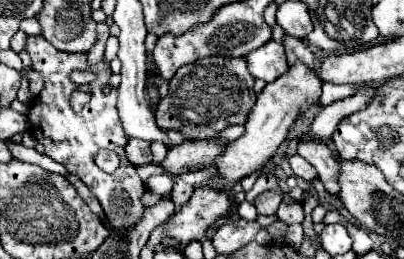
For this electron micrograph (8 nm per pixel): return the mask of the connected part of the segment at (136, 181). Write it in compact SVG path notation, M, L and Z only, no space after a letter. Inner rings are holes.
M41 35L27 37L25 51L31 55L33 69L39 71L45 81L41 93L37 95L37 101L31 105L27 113L29 133L45 147L47 157L65 165L69 173L77 175L91 189L91 193L99 199L111 227L129 229L129 225L139 221L139 217L143 215L145 207L141 203L141 195L145 193L145 183L137 175L137 169L125 157L127 137L117 117L119 115L117 113L117 89L111 87L109 91L105 91L109 87L109 77L111 77L109 65L101 61L91 67L87 63L85 53L61 53ZM73 69L91 71L97 75L97 79L87 85L75 85L69 81L69 73ZM77 89L91 95L89 103L83 107L79 115L75 115L69 107L69 95ZM99 149L113 149L119 155L121 165L115 173L105 173L95 165L95 155Z

